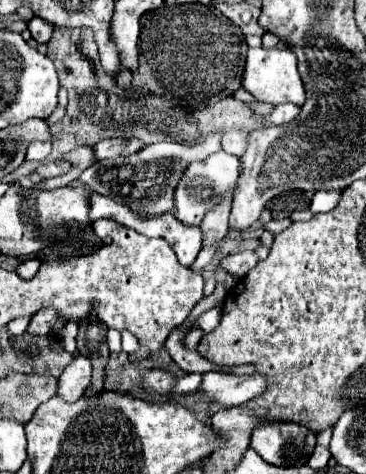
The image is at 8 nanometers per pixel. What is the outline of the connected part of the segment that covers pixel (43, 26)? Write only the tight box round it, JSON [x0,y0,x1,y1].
[28,17,54,43]

